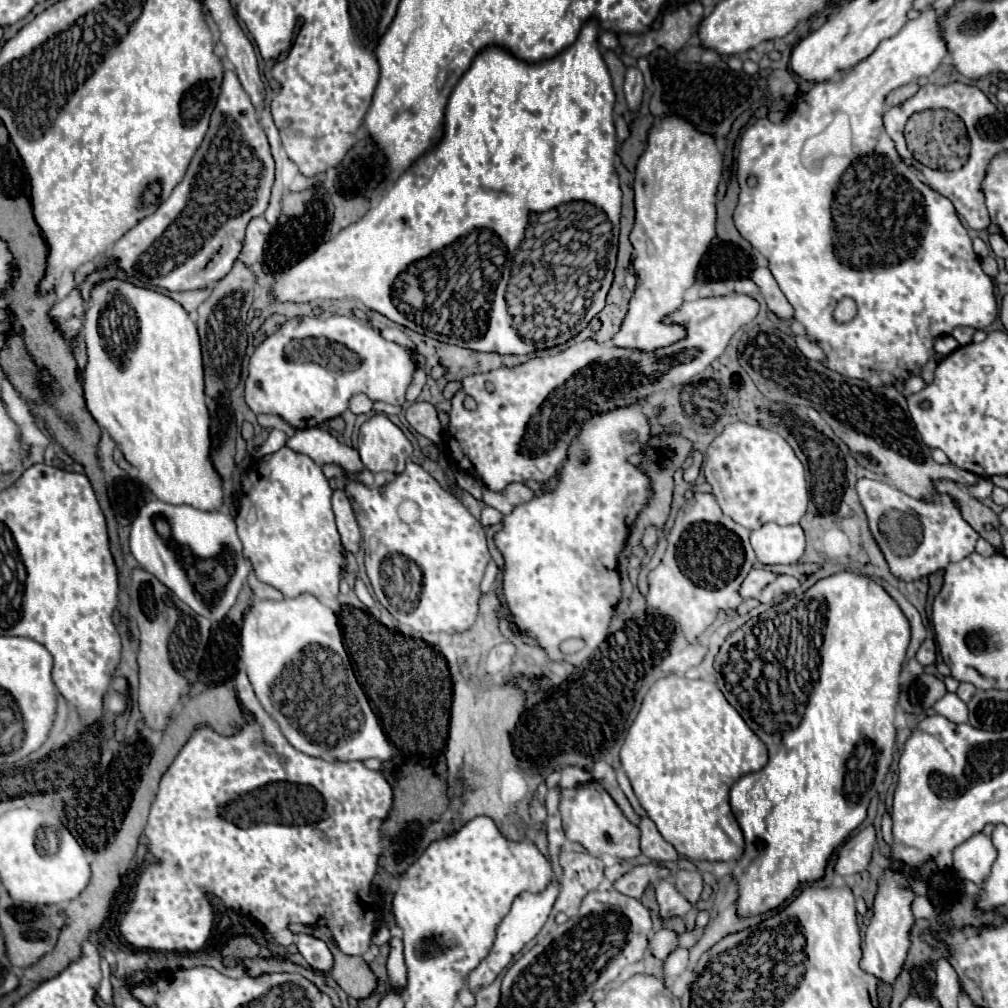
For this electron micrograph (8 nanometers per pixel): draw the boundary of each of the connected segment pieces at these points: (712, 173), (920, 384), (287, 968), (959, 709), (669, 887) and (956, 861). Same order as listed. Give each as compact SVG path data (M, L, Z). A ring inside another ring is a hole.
M669 116L659 120L647 138L647 148L637 162L635 176L635 226L631 230L631 244L635 248L633 270L637 276L637 288L629 300L627 316L619 332L613 336L613 346L633 348L641 352L653 352L671 346L687 336L683 324L663 324L665 316L671 316L683 304L685 290L695 282L699 262L707 252L711 240L715 238L715 194L721 180L721 156L717 150L717 140L713 136L701 136L685 120Z
M911 376L911 378L907 378L907 380L905 380L903 394L905 394L905 396L911 396L911 394L915 394L915 392L923 390L923 388L925 388L923 378L921 378L921 376Z
M245 960L245 966L249 970L249 976L259 976L263 972L299 972L305 974L305 970L301 966L295 966L291 962L285 960Z
M947 692L941 700L935 702L933 710L939 714L939 716L945 716L953 722L967 722L967 706L965 702L961 702L955 694Z
M661 880L655 888L659 912L671 912L671 916L683 916L693 906L677 892L677 888L669 880Z
M979 832L969 838L965 844L957 846L953 852L953 870L961 880L971 880L981 884L989 876L989 868L997 858L997 850L991 844L991 838Z

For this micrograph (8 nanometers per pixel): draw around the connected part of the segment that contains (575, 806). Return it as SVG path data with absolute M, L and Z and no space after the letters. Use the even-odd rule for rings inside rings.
M587 782L573 790L561 792L559 812L563 818L563 832L571 842L579 842L591 856L601 858L605 854L617 860L631 860L641 854L639 826L629 822L609 792L599 782Z

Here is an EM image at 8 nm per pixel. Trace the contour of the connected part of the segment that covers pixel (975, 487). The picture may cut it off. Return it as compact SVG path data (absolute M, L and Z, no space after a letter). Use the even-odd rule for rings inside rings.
M977 476L977 482L975 482L975 484L971 484L971 486L967 486L967 490L971 492L971 496L973 496L973 498L977 498L977 500L985 500L985 498L989 498L989 496L991 496L993 482L991 482L991 478Z

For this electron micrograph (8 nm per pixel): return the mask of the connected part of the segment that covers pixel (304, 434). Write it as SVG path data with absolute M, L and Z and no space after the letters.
M321 428L297 430L295 436L287 440L287 446L293 448L295 452L311 456L317 464L337 464L339 468L353 476L361 474L365 468L355 448L339 442L335 436Z

